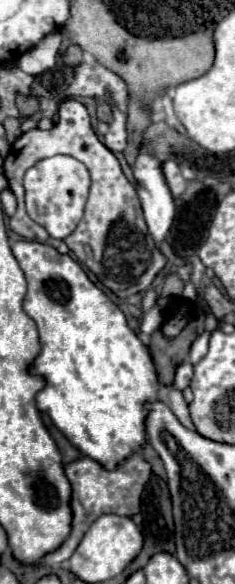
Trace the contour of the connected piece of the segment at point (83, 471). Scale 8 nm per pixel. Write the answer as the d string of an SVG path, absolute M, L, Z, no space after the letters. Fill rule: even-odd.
M131 455L129 459L125 459L117 471L105 471L99 463L95 463L93 459L87 459L87 457L81 457L69 465L65 465L65 475L71 483L71 513L73 513L73 521L71 521L71 533L69 537L51 553L47 553L41 561L43 565L59 565L63 561L67 561L73 551L77 549L81 537L85 535L85 531L89 529L89 525L105 515L105 513L115 513L115 515L125 515L125 517L131 517L135 513L139 513L139 505L141 505L141 493L143 493L143 487L145 483L149 481L149 475L151 475L151 465L139 455Z

